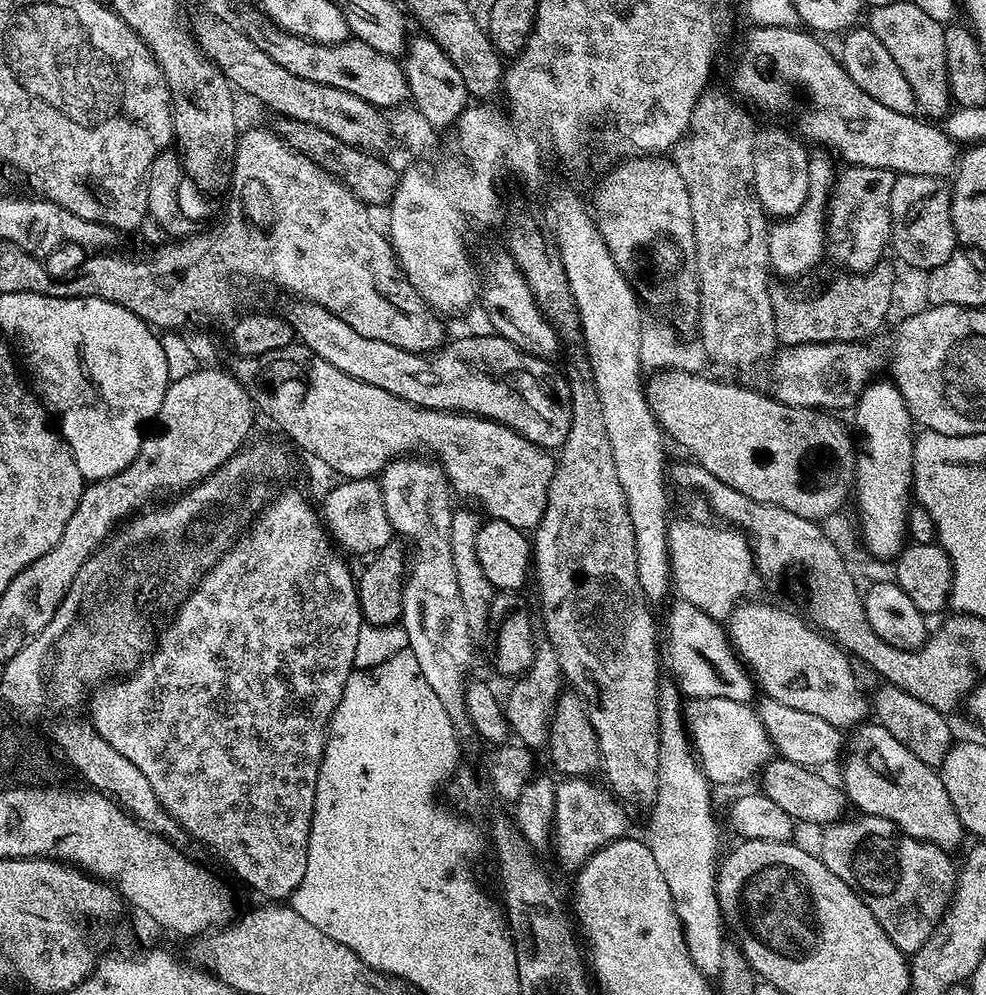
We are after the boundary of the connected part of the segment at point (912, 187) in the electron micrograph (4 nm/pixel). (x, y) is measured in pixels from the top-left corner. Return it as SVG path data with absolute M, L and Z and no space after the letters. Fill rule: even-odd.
M922 174L897 175L894 190L890 190L890 218L892 219L891 251L896 251L912 268L931 270L941 266L957 251L958 241L952 221L952 189L947 179Z

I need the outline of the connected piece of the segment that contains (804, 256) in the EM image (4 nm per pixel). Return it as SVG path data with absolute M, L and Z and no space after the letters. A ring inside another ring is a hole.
M813 155L809 162L809 192L804 205L787 218L780 218L768 229L768 262L781 281L796 282L826 256L826 209L834 187L832 164L824 156Z

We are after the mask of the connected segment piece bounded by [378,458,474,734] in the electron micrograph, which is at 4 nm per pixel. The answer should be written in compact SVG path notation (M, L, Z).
M397 458L388 461L384 465L382 475L379 477L378 483L382 494L384 495L383 504L386 506L386 518L390 518L390 526L393 533L397 537L403 538L410 545L410 563L407 565L407 576L404 579L404 593L401 596L401 614L399 623L403 625L408 639L407 651L414 654L414 658L418 661L418 666L422 669L422 676L426 678L426 682L430 685L430 690L434 690L434 694L438 694L438 699L442 702L442 706L446 709L446 714L450 714L450 722L456 728L457 733L464 734L469 731L470 721L468 719L468 710L464 701L464 689L468 687L470 673L472 668L472 632L474 626L469 622L466 609L462 604L462 597L458 592L457 575L454 570L454 561L451 557L451 520L454 511L454 493L449 485L448 476L444 472L442 465L432 458Z

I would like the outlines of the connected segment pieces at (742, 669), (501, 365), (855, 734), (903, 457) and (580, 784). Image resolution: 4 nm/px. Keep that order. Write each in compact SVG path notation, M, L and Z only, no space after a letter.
M676 598L673 601L668 608L668 633L665 636L663 633L662 636L662 660L667 671L668 668L672 671L671 679L677 688L685 697L693 700L701 700L709 696L710 698L730 698L734 702L743 704L749 703L753 699L751 696L752 688L754 692L754 677L733 648L725 625L721 621L710 618L710 614L698 610L698 606L694 606L688 600Z
M292 302L286 313L286 319L297 334L299 343L304 344L314 354L318 354L318 358L322 358L326 362L330 362L330 366L335 366L337 370L342 370L342 374L350 374L350 378L358 378L358 382L366 382L370 386L378 386L378 390L386 390L390 394L394 394L398 398L402 398L406 402L410 402L419 408L438 408L446 410L450 404L468 404L469 408L480 408L480 416L485 412L496 412L496 416L504 416L504 396L508 396L508 400L512 400L512 428L516 429L520 435L528 432L526 439L529 436L536 436L536 441L544 440L541 448L545 450L559 449L563 436L567 434L568 427L572 421L570 415L570 401L572 392L568 389L568 381L565 380L565 373L555 363L543 360L537 356L531 356L528 352L523 352L518 346L514 346L514 342L510 342L506 338L495 334L487 334L488 336L460 336L457 340L449 339L447 343L436 349L431 354L423 352L411 352L410 350L402 350L398 346L390 346L390 342L378 342L378 338L365 338L363 334L358 334L358 330L354 330L354 326L346 326L346 322L342 322L342 318L336 317L330 311L324 309L320 305L311 304L309 302Z
M861 722L851 729L847 755L842 760L844 795L855 807L856 804L860 807L857 809L863 815L886 818L906 835L930 842L946 853L955 853L966 833L939 771L906 750L890 730L878 722L868 723Z
M873 379L854 405L855 435L858 437L854 502L856 498L856 504L860 507L858 532L863 547L864 544L868 547L870 555L891 561L905 547L908 535L908 510L914 496L912 471L916 436L912 432L914 421L902 394L891 379L880 379Z
M583 776L564 778L556 784L556 813L551 827L551 843L556 844L556 856L564 868L579 870L599 848L605 848L611 840L621 839L628 828L628 816L624 813L625 805L603 783L595 784L595 779Z

